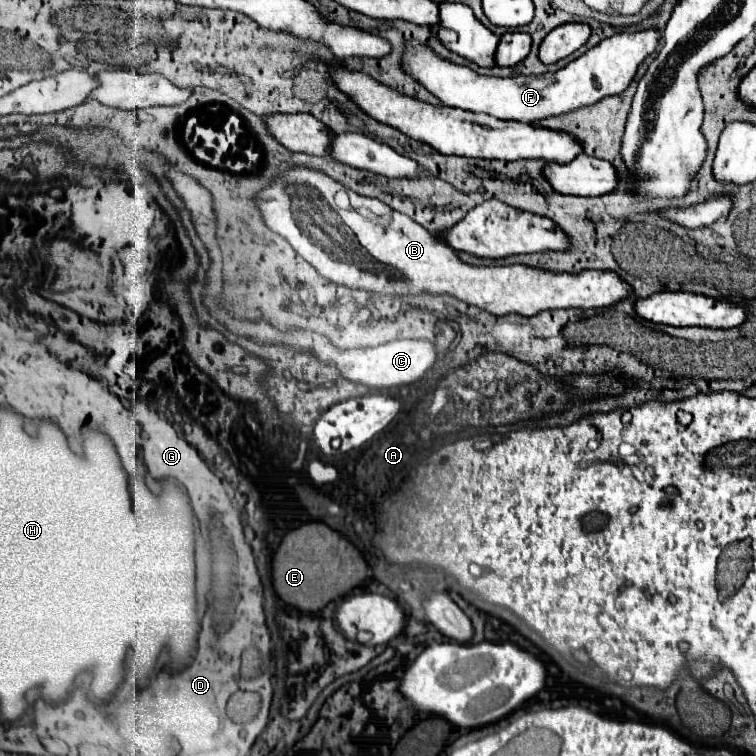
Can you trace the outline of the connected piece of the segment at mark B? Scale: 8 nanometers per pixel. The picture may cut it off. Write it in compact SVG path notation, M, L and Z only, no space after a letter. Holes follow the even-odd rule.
M294 167L288 173L282 173L272 187L264 189L258 195L258 203L264 215L266 225L280 233L288 243L294 247L294 251L304 257L320 275L324 275L328 281L350 287L350 289L362 289L372 295L416 295L416 293L430 293L430 295L452 295L468 305L476 305L492 315L508 315L518 313L524 317L532 317L546 309L604 309L620 303L626 297L634 295L634 289L630 283L626 283L618 273L614 271L580 271L580 273L556 273L556 271L544 271L528 265L504 265L504 267L476 267L470 263L464 263L458 253L434 233L424 229L422 225L416 225L410 217L390 209L388 205L380 203L378 199L370 199L364 195L358 195L354 191L348 191L328 175L304 167ZM338 197L348 197L348 205L342 205Z

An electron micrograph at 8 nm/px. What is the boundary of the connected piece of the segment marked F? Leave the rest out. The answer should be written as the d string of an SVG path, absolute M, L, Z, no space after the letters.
M642 31L642 33L622 33L600 41L596 47L586 51L576 61L568 63L564 69L556 73L542 73L542 75L528 75L528 77L486 77L478 75L468 67L454 65L450 61L440 59L416 41L412 41L404 55L404 69L420 79L428 91L432 91L444 105L466 109L472 113L486 113L496 119L512 119L522 123L536 123L540 119L552 115L564 115L580 107L588 107L598 103L604 97L618 95L628 89L634 81L640 63L654 53L660 35L656 31Z

